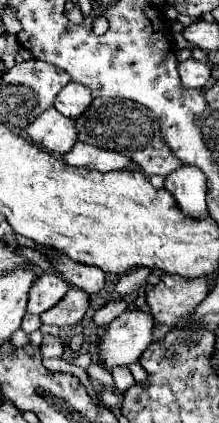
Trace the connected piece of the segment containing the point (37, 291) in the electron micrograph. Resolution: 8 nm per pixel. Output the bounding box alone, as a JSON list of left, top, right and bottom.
[26,275,70,315]

